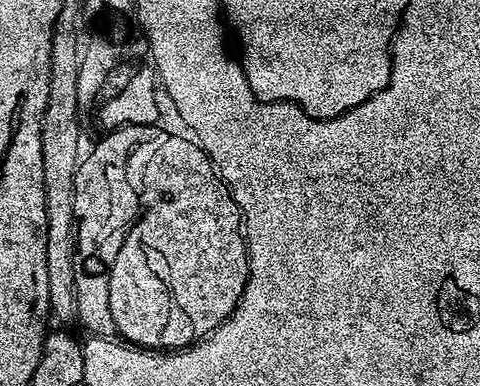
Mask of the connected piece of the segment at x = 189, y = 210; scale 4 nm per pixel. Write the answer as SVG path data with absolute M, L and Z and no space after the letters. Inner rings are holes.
M167 135L163 145L158 148L158 153L152 158L152 163L148 163L148 175L144 175L142 188L141 212L138 214L137 221L127 231L116 259L108 265L108 307L112 307L112 319L116 319L119 334L135 347L145 347L155 351L177 351L187 348L195 341L200 341L209 335L216 327L220 327L220 323L224 323L224 319L228 319L238 305L240 295L246 286L250 266L250 256L246 253L246 238L242 228L242 213L238 210L238 204L234 202L229 187L218 176L210 156L202 150L197 141L189 136L186 137ZM173 193L191 193L194 197L170 197Z

